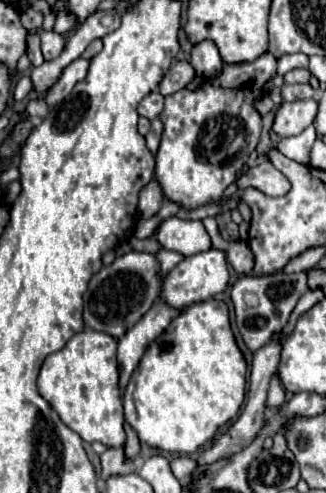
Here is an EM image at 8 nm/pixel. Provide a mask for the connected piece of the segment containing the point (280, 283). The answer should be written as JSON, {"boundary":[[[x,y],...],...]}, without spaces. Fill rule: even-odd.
{"boundary":[[[307,271],[301,273],[273,273],[273,275],[251,275],[251,277],[241,277],[233,289],[231,289],[231,299],[235,305],[235,315],[237,315],[237,327],[239,333],[245,341],[245,345],[255,353],[263,345],[267,345],[275,333],[283,329],[287,323],[291,311],[295,309],[297,301],[301,295],[309,289],[307,285]]]}

